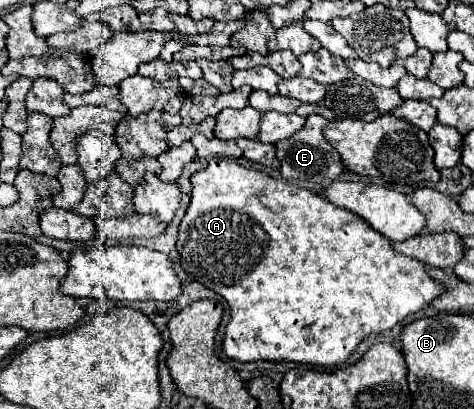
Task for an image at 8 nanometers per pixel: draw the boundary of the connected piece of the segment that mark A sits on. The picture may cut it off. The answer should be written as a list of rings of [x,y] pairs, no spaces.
[[[222,157],[210,159],[204,169],[192,173],[190,183],[192,183],[190,205],[186,209],[186,215],[180,221],[176,251],[180,253],[180,265],[184,267],[184,271],[190,271],[192,277],[196,277],[204,287],[222,295],[230,305],[232,319],[226,325],[226,335],[222,341],[222,351],[230,359],[240,362],[294,361],[294,363],[310,363],[310,365],[320,365],[320,367],[334,367],[334,365],[344,363],[366,335],[380,333],[384,329],[394,327],[406,315],[424,309],[432,299],[436,299],[444,291],[440,283],[428,277],[426,267],[420,261],[414,261],[412,257],[404,257],[392,251],[392,243],[384,239],[384,235],[374,233],[372,227],[368,227],[362,219],[348,215],[348,211],[340,207],[332,207],[332,203],[326,203],[326,199],[310,193],[308,189],[300,189],[286,181],[276,181],[262,171],[246,169],[240,163],[222,159]]]

